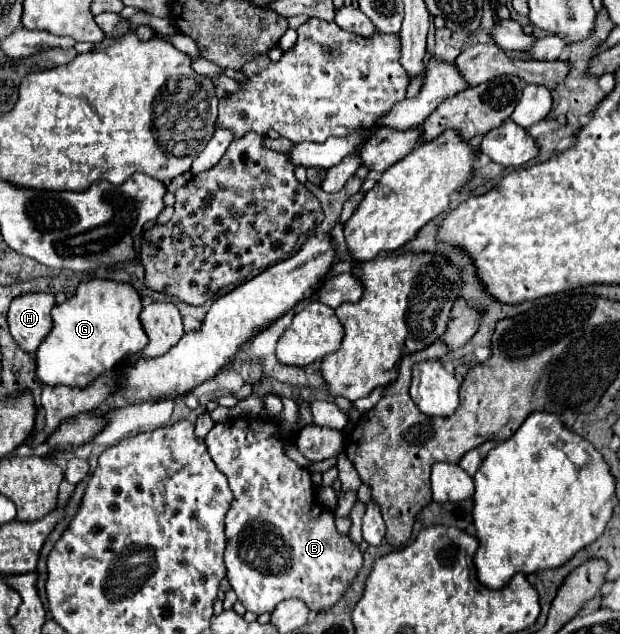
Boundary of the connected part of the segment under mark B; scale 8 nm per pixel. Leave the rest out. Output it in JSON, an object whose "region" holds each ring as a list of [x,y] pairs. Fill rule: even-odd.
{"region":[[[229,418],[223,424],[215,424],[209,436],[203,438],[213,462],[227,476],[233,494],[225,516],[227,580],[245,610],[255,614],[273,612],[275,606],[287,598],[301,598],[309,610],[329,610],[345,594],[363,562],[359,548],[345,534],[337,532],[335,514],[315,502],[309,472],[287,458],[285,448],[291,442],[289,436],[291,434],[285,434],[275,420]]]}

